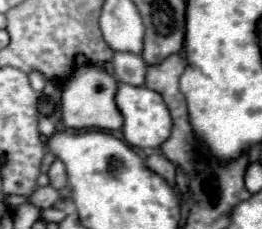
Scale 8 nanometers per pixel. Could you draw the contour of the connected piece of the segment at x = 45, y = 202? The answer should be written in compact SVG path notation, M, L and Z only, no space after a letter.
M39 186L27 196L27 202L37 208L51 208L57 204L57 200L59 200L59 192L51 186Z

